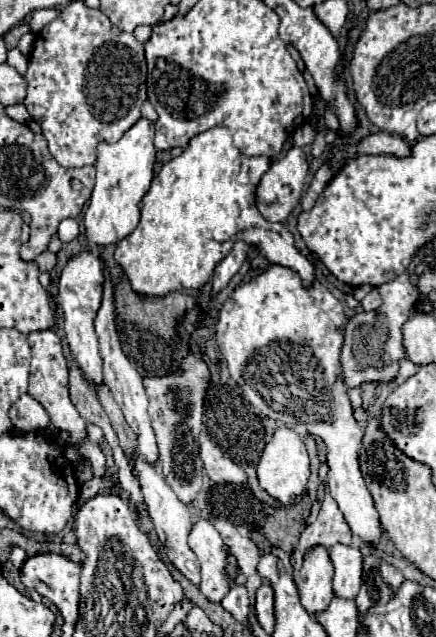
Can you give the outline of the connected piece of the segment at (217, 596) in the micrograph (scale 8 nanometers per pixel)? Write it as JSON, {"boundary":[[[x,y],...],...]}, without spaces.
{"boundary":[[[200,518],[192,530],[190,530],[190,538],[188,538],[190,550],[196,554],[198,562],[200,562],[200,592],[210,600],[210,602],[220,602],[226,592],[230,590],[230,586],[234,584],[244,584],[246,578],[242,576],[242,572],[236,574],[234,580],[230,580],[224,572],[224,540],[218,534],[218,530],[212,526],[210,520]]]}

